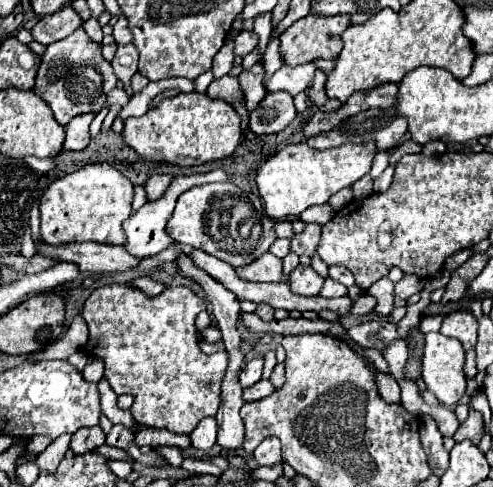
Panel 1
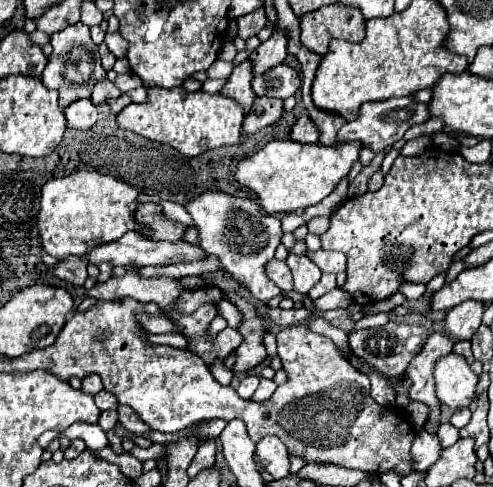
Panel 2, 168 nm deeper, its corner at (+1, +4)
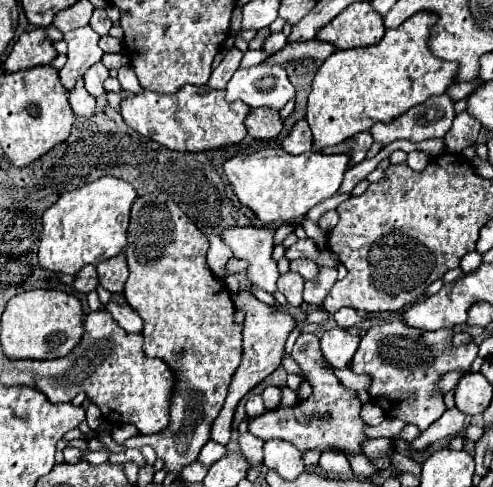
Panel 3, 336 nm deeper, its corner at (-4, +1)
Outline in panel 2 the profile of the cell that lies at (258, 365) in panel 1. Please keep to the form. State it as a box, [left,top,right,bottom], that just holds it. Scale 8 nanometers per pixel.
[238,373,258,399]

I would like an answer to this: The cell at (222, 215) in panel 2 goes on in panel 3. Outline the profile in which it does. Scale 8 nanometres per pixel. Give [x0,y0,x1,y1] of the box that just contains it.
[223,228,279,294]

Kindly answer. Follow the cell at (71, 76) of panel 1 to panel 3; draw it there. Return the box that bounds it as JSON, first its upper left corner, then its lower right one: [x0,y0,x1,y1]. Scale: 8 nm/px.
[59,26,103,90]

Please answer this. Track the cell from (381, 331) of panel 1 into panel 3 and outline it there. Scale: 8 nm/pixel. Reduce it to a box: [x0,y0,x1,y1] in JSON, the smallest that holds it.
[349,320,477,432]

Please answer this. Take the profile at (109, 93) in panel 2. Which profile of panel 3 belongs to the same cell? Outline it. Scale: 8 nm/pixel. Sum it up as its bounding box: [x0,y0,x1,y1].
[83,62,109,96]

